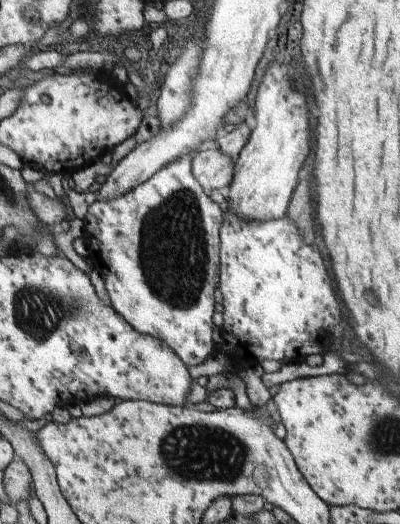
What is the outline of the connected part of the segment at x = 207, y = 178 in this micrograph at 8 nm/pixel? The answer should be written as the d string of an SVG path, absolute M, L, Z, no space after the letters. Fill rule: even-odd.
M218 148L198 151L192 160L192 173L205 194L226 190L234 175L234 160Z

